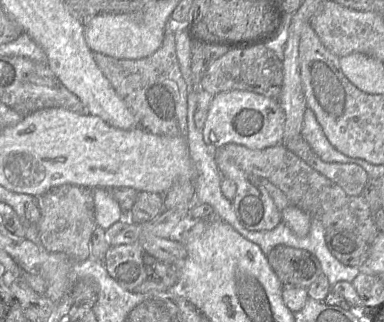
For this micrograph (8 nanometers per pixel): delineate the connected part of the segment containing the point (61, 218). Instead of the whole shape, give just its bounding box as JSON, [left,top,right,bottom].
[37,184,97,261]

